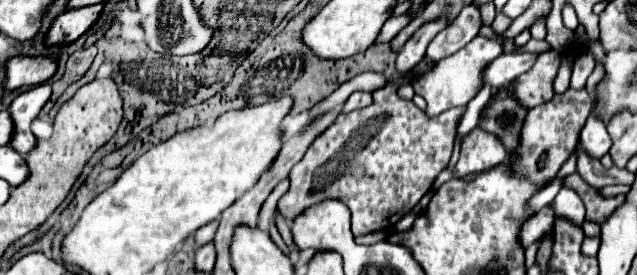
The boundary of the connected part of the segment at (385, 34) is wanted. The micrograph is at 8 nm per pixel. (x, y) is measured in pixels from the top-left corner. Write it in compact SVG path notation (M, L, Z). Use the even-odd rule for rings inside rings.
M397 16L397 18L389 18L385 24L383 24L383 28L381 28L381 32L379 32L379 36L377 36L377 40L375 42L379 42L379 44L387 44L387 42L391 42L391 38L403 28L403 26L407 26L409 24L409 16Z

